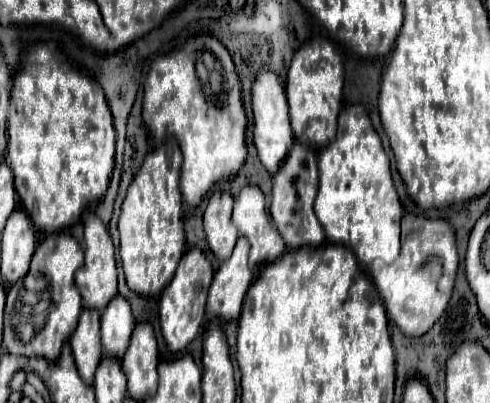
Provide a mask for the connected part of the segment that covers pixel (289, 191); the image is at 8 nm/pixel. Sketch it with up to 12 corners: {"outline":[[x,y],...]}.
{"outline":[[294,142],[270,214],[288,250],[318,248],[316,154]]}

